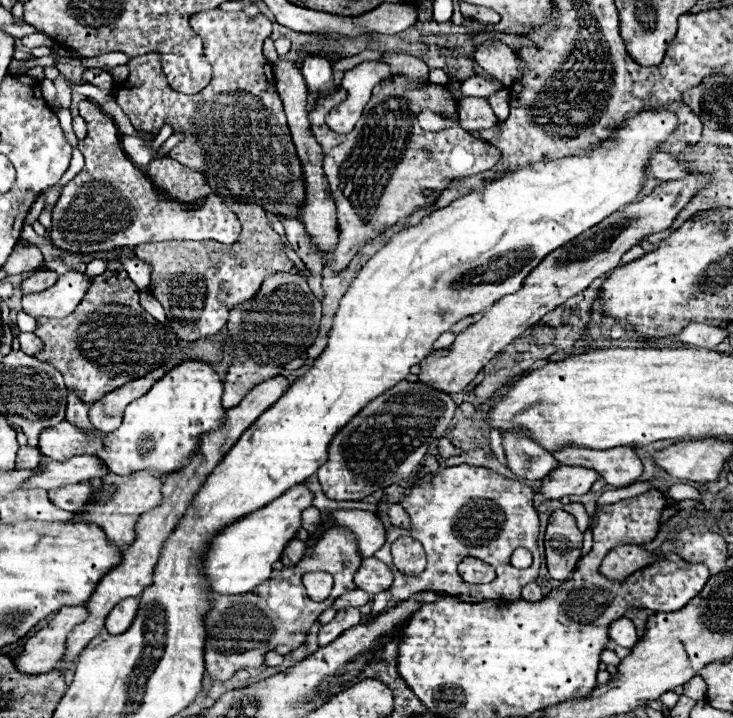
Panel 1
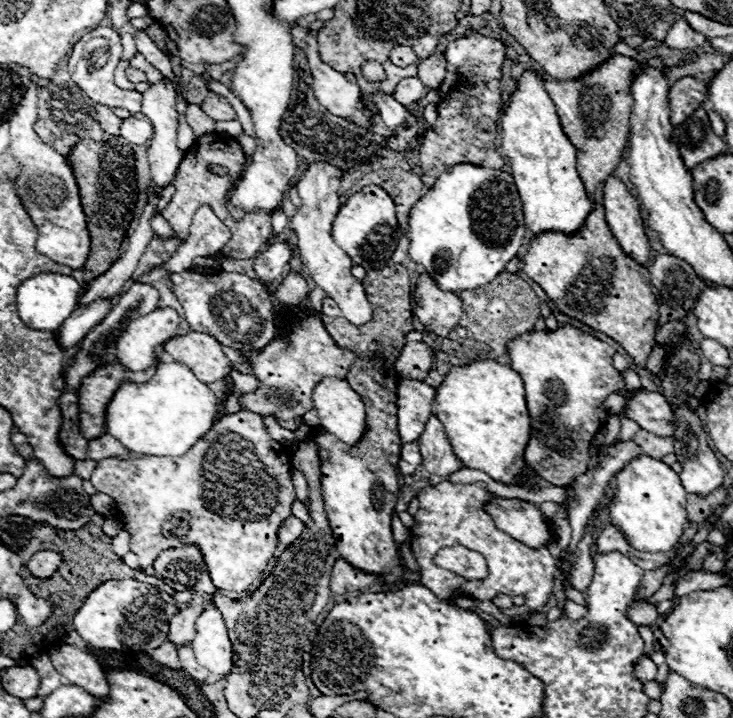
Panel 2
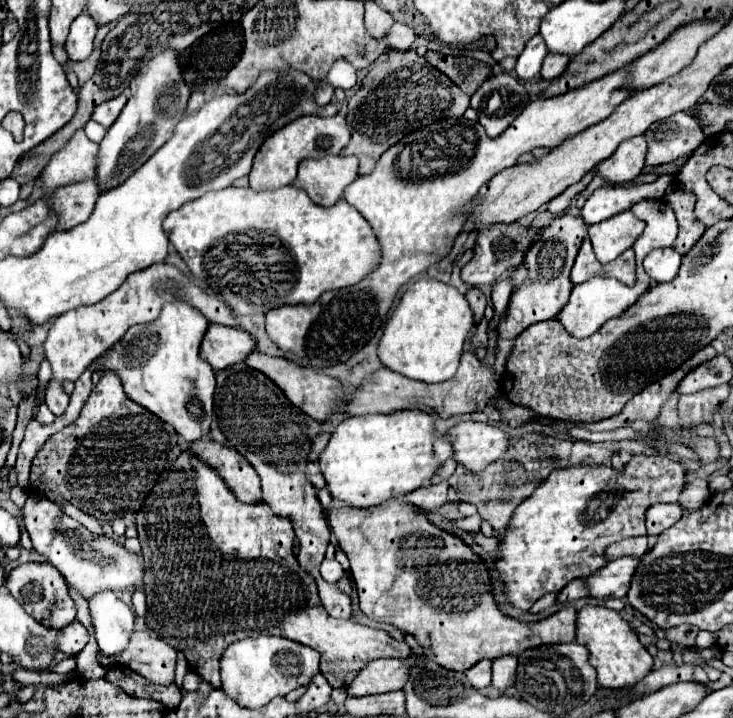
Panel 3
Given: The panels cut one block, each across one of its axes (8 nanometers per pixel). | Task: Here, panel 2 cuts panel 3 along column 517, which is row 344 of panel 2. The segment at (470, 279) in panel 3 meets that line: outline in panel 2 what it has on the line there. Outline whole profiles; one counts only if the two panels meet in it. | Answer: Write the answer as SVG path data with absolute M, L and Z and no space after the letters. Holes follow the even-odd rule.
M184 270L170 276L174 294L184 306L184 318L190 328L214 336L220 344L252 352L262 350L274 340L274 312L270 294L262 288L260 282L236 274L236 272L216 272L212 276L202 276L192 270Z

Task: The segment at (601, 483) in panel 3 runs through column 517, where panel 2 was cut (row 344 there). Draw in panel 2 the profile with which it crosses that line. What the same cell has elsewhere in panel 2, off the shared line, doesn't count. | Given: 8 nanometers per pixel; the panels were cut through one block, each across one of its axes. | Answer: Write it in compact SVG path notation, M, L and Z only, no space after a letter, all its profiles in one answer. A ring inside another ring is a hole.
M560 326L554 332L528 332L524 336L518 336L508 344L508 354L512 360L512 370L516 370L526 384L526 404L532 424L530 442L524 452L526 462L550 484L568 486L576 476L586 474L590 460L590 442L594 434L606 426L608 412L604 408L604 398L612 392L628 392L620 372L612 366L612 356L616 352L606 342L588 336L578 328Z

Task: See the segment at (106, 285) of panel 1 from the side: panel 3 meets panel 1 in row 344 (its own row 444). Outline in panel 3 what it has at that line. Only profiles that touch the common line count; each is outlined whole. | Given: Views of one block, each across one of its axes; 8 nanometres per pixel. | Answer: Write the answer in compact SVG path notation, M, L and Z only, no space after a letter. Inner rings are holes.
M104 372L100 382L94 386L90 398L86 400L80 418L70 426L62 428L46 440L46 444L36 452L32 460L28 492L32 496L42 496L54 500L52 494L58 494L62 500L80 508L90 516L106 516L120 512L138 512L152 492L154 482L166 470L168 454L176 446L178 436L172 426L164 424L160 418L152 416L146 408L132 404L124 390L120 388L120 378L114 372Z

